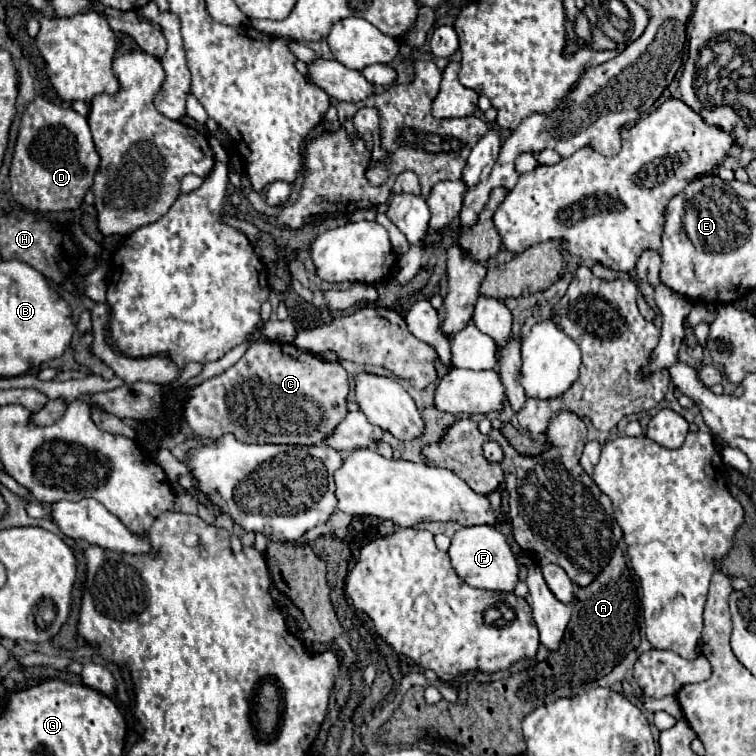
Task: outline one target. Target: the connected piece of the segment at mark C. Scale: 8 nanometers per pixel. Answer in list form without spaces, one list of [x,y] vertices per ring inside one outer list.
[[[257,326],[251,334],[247,334],[247,340],[249,340],[249,348],[247,352],[241,356],[241,360],[237,364],[233,364],[229,370],[225,370],[223,374],[215,376],[215,378],[209,378],[205,380],[203,384],[195,386],[193,390],[187,392],[187,400],[183,402],[183,418],[185,422],[189,424],[189,428],[201,436],[201,438],[219,438],[223,434],[235,434],[235,438],[239,442],[245,442],[245,444],[301,444],[301,446],[315,446],[315,444],[321,444],[325,442],[333,430],[339,426],[339,422],[347,416],[347,392],[349,392],[349,380],[347,380],[347,372],[341,368],[339,362],[327,362],[311,352],[303,352],[303,350],[297,350],[295,344],[279,344],[279,342],[271,342],[271,340],[259,340],[261,336],[261,326]]]

